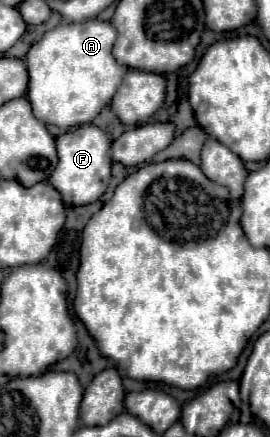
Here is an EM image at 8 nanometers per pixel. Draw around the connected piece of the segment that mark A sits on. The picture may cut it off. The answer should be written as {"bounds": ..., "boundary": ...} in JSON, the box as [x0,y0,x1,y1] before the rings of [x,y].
{"bounds":[24,20,128,128],"boundary":[[[88,20],[82,24],[62,22],[34,42],[24,58],[30,74],[28,100],[34,116],[60,128],[92,122],[98,112],[110,104],[122,76],[128,70],[112,56],[114,40],[116,28],[112,22]]]}

